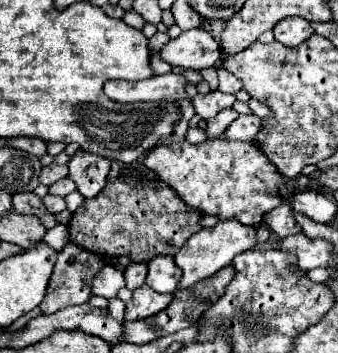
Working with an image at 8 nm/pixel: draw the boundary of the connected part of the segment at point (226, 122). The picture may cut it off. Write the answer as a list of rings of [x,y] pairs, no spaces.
[[[223,109],[217,117],[213,117],[211,121],[207,121],[207,135],[211,139],[219,137],[237,117],[239,117],[239,113],[235,109]]]

